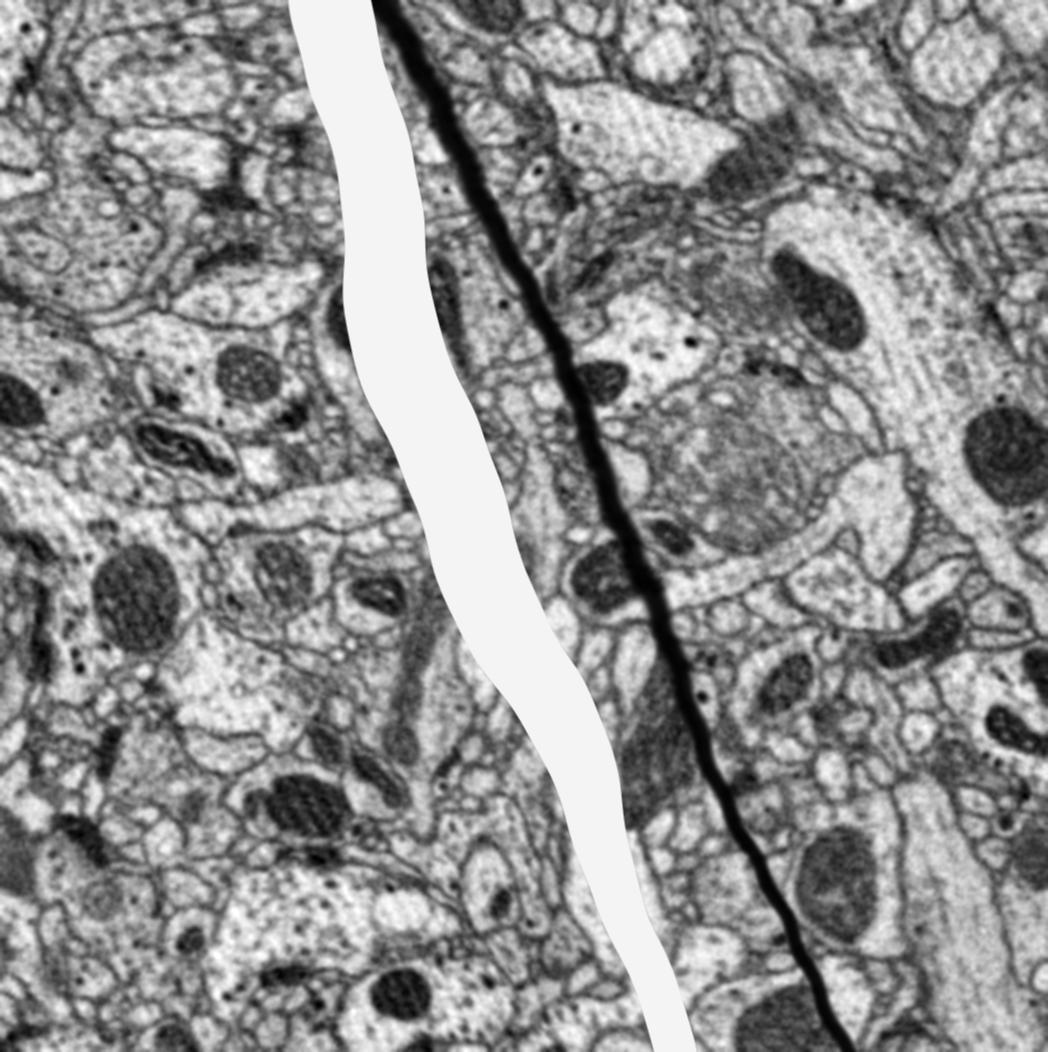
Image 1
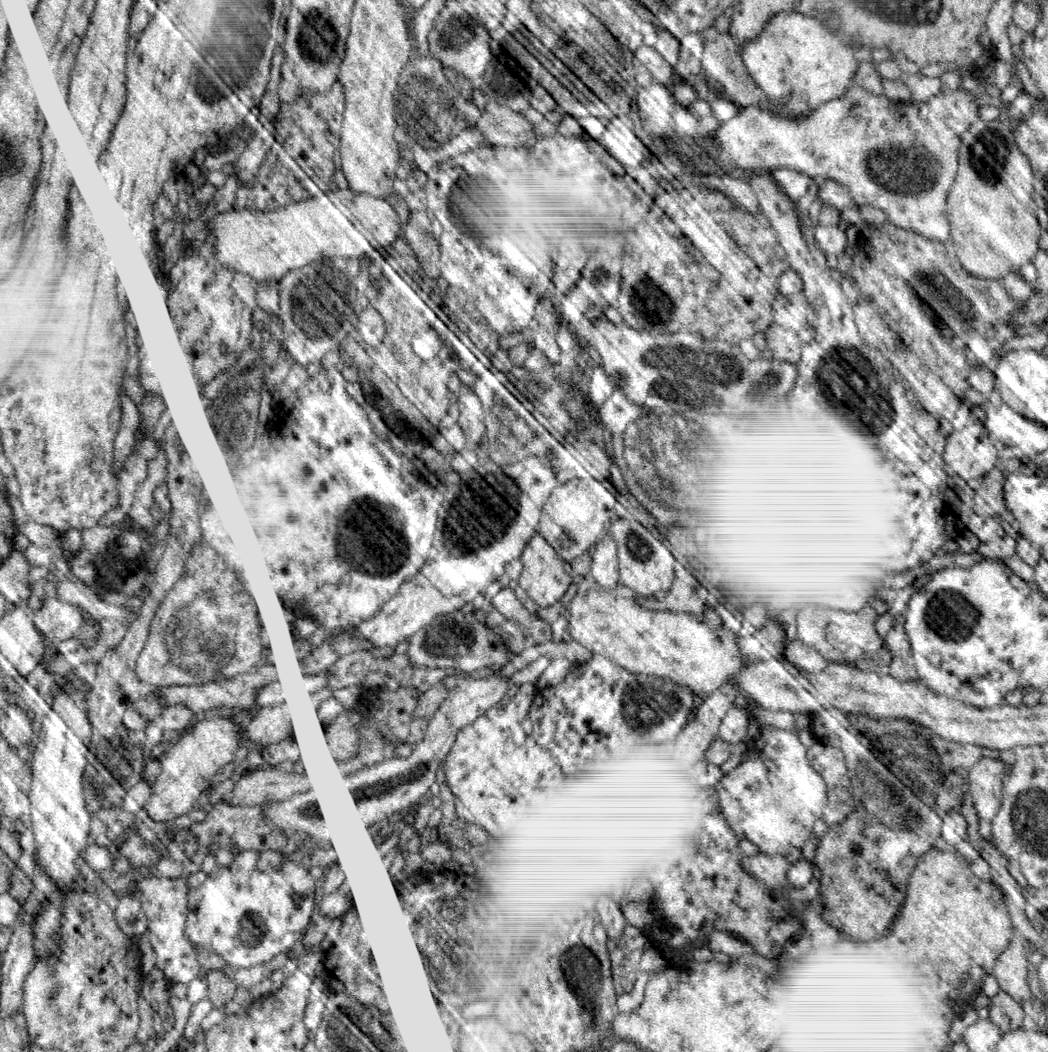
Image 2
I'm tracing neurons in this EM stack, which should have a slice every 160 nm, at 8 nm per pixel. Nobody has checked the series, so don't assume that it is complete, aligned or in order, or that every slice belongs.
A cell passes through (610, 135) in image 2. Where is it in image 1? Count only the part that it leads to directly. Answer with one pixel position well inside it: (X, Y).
(917, 732)

